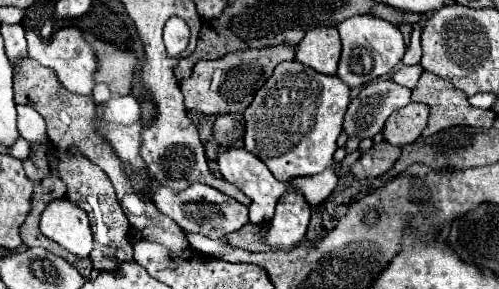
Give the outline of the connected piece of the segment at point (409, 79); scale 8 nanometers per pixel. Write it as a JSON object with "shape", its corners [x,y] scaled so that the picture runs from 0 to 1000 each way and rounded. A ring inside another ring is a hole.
{"shape":[[[808,225],[780,273],[788,287],[796,287],[796,294],[808,294],[816,308],[828,308],[836,294],[836,280],[840,280],[840,253],[848,253],[848,232],[844,225],[824,225],[824,232],[812,232]]]}

